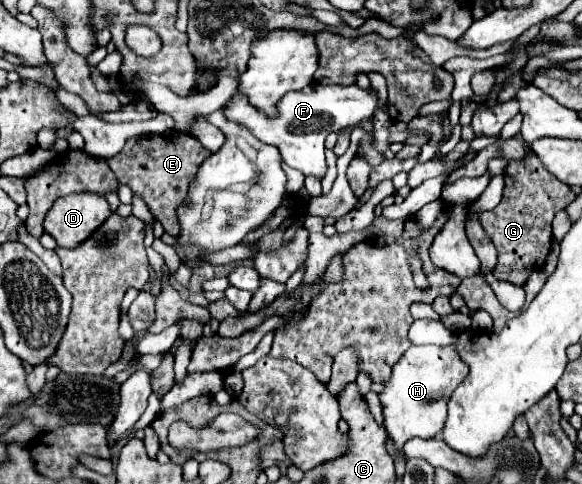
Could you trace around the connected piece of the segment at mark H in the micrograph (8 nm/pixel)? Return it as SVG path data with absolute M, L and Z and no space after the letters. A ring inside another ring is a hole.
M421 345L409 347L403 353L403 357L395 363L391 377L385 381L383 391L379 393L385 429L399 453L403 453L403 445L409 439L431 439L443 431L447 417L447 401L467 373L469 367L459 359L453 347Z

